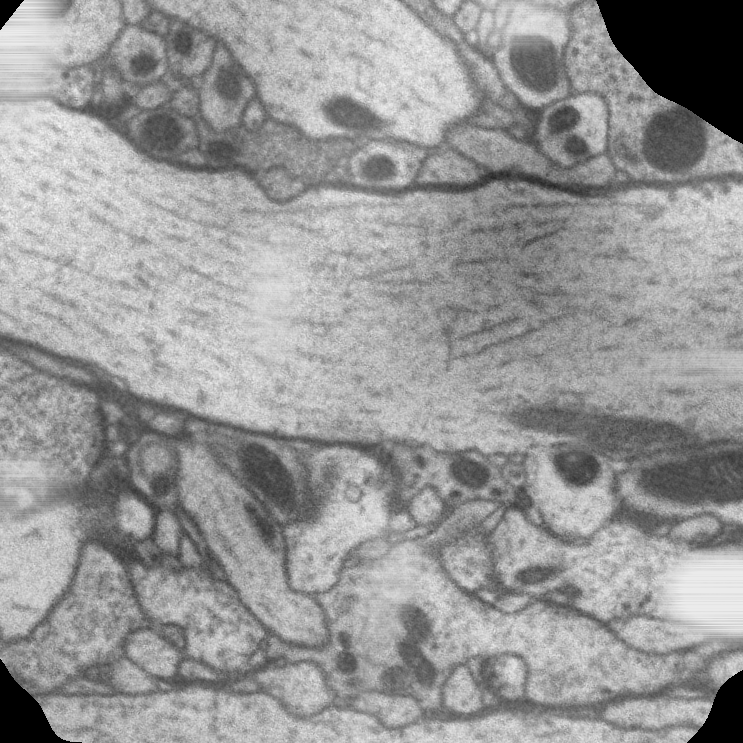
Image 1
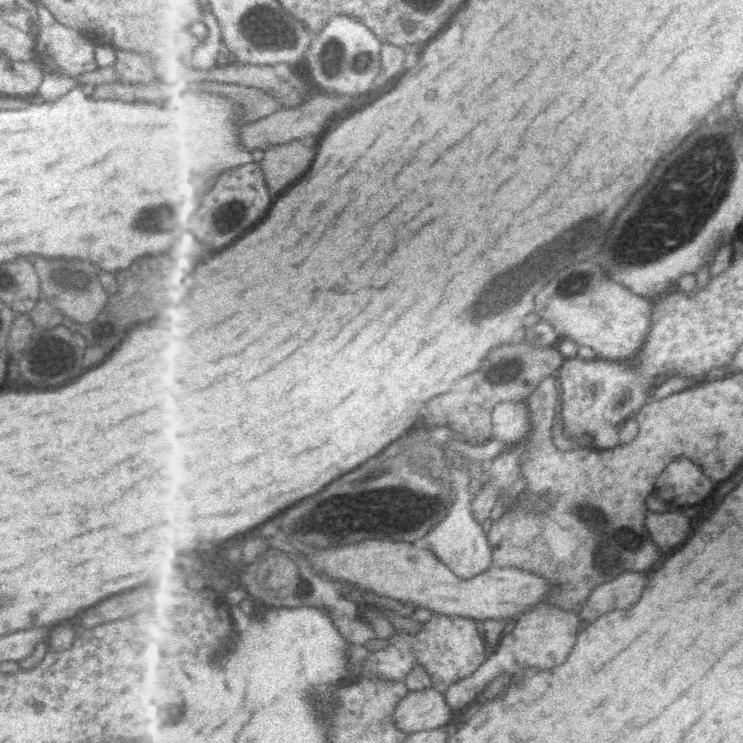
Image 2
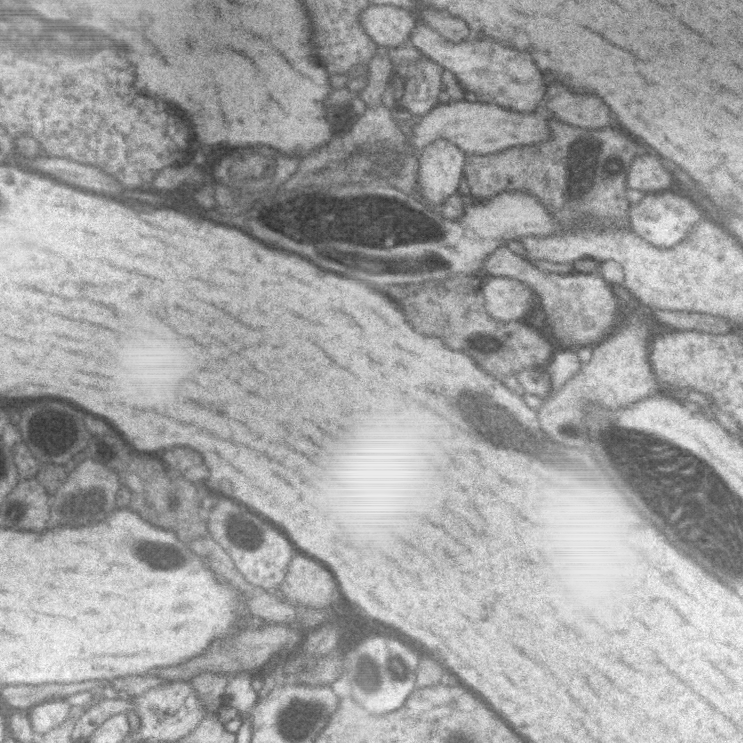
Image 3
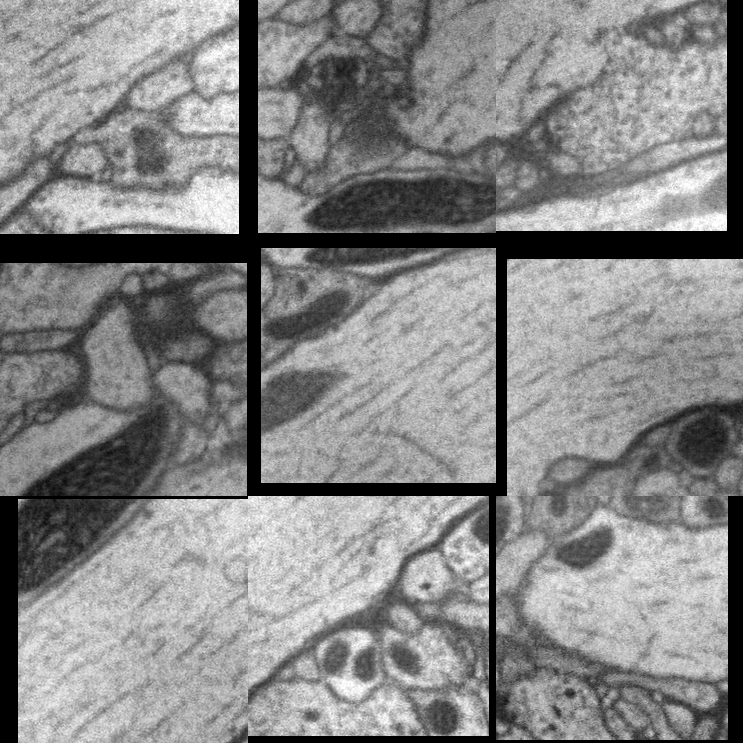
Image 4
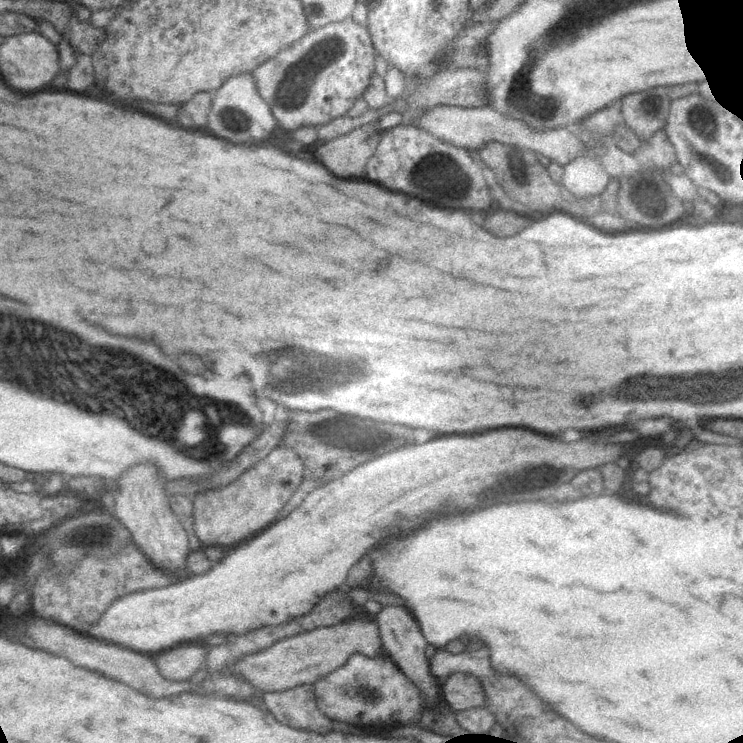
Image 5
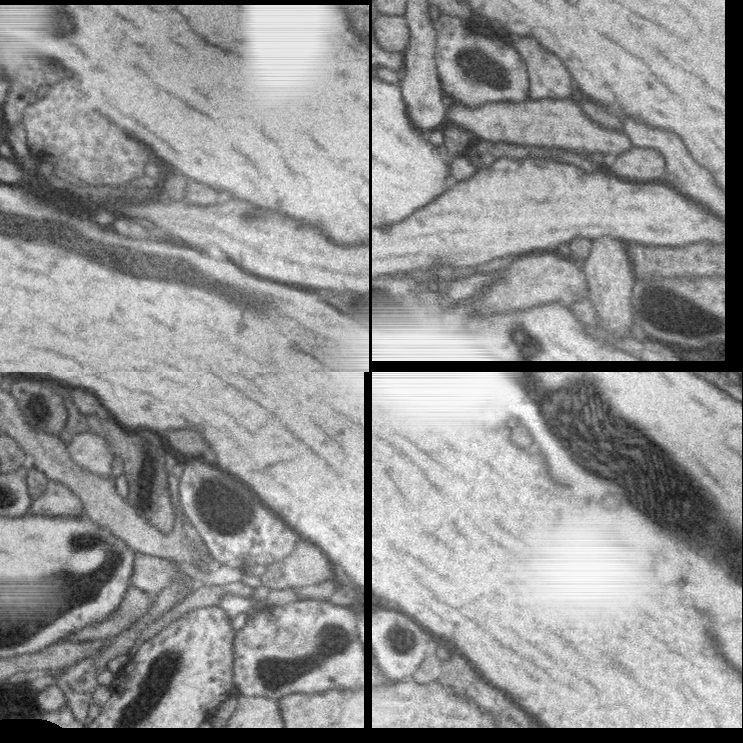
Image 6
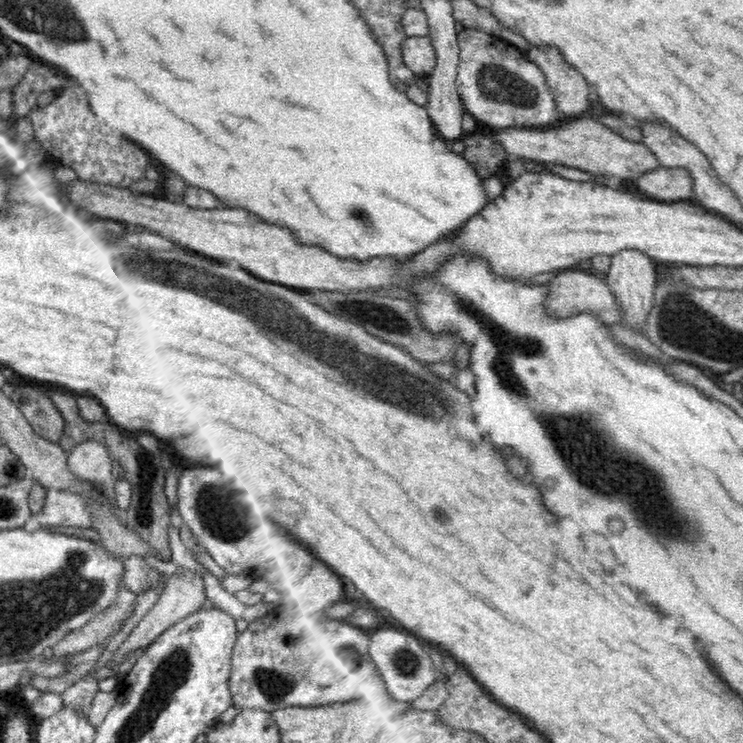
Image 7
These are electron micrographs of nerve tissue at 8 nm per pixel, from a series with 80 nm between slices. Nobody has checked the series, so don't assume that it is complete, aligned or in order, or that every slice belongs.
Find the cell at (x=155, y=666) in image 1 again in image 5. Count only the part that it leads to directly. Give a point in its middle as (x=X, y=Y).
(x=461, y=691)

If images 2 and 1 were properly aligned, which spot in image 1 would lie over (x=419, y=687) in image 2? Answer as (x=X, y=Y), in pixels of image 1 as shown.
(x=177, y=635)

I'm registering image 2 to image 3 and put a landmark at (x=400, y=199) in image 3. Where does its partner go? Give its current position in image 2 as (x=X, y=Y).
(x=421, y=531)

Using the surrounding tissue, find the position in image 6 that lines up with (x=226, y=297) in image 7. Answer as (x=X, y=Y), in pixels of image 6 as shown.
(x=218, y=296)

